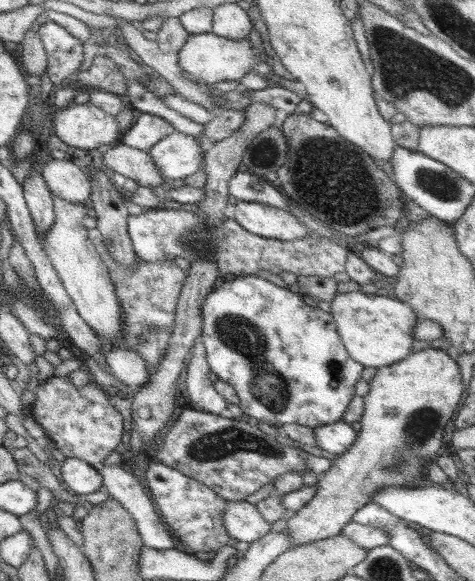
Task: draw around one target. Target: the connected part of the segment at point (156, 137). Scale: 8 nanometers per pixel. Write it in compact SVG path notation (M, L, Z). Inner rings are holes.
M137 114L134 124L122 136L120 142L130 148L149 151L160 139L172 134L174 126L153 114Z

